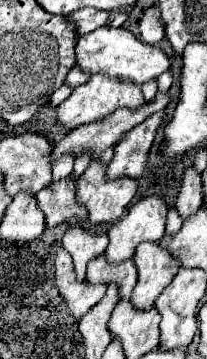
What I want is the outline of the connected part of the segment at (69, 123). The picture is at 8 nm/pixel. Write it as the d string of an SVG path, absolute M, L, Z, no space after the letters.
M94 74L86 84L78 86L72 90L72 94L58 106L58 126L64 128L64 130L76 130L84 124L90 124L90 122L96 122L96 120L102 120L106 116L110 116L114 110L118 108L128 108L128 110L138 110L142 104L144 104L144 96L140 92L140 86L132 84L132 82L118 82L118 80L112 80L108 76L102 76L102 74Z

